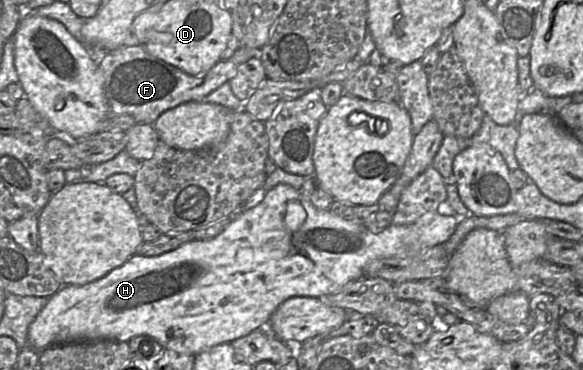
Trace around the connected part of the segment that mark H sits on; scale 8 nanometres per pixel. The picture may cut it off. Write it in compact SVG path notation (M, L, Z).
M278 184L266 192L259 204L237 215L219 235L212 239L193 240L159 256L133 255L121 267L112 270L106 276L94 282L85 285L63 285L58 292L48 299L47 304L30 324L28 346L37 352L41 352L52 345L62 343L97 340L129 342L135 336L147 335L160 342L164 348L169 341L183 341L191 353L197 354L213 346L230 343L256 330L262 324L268 324L274 310L288 298L295 296L320 297L341 290L348 282L364 277L363 268L371 260L390 257L408 258L408 256L416 256L432 246L444 243L453 234L457 224L456 215L441 214L436 210L423 214L413 223L404 225L391 223L380 232L372 232L358 220L346 219L332 213L330 210L316 208L308 198L305 198L299 190L292 186Z

